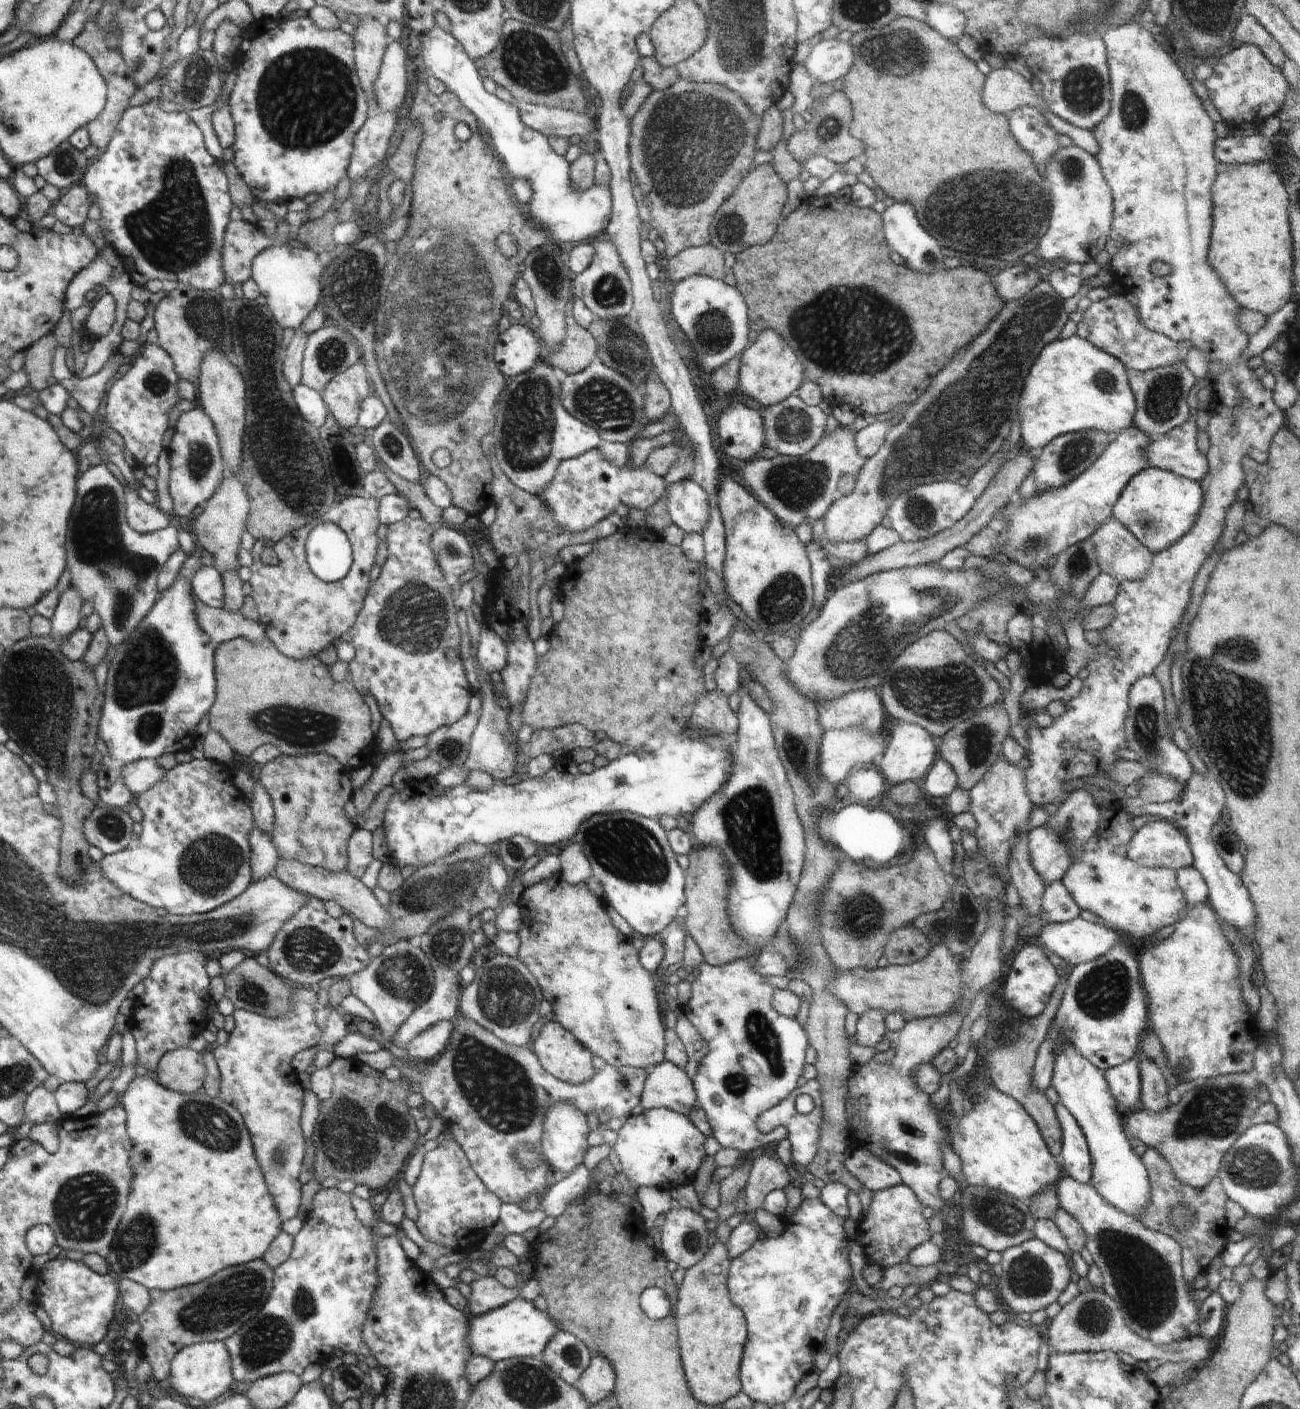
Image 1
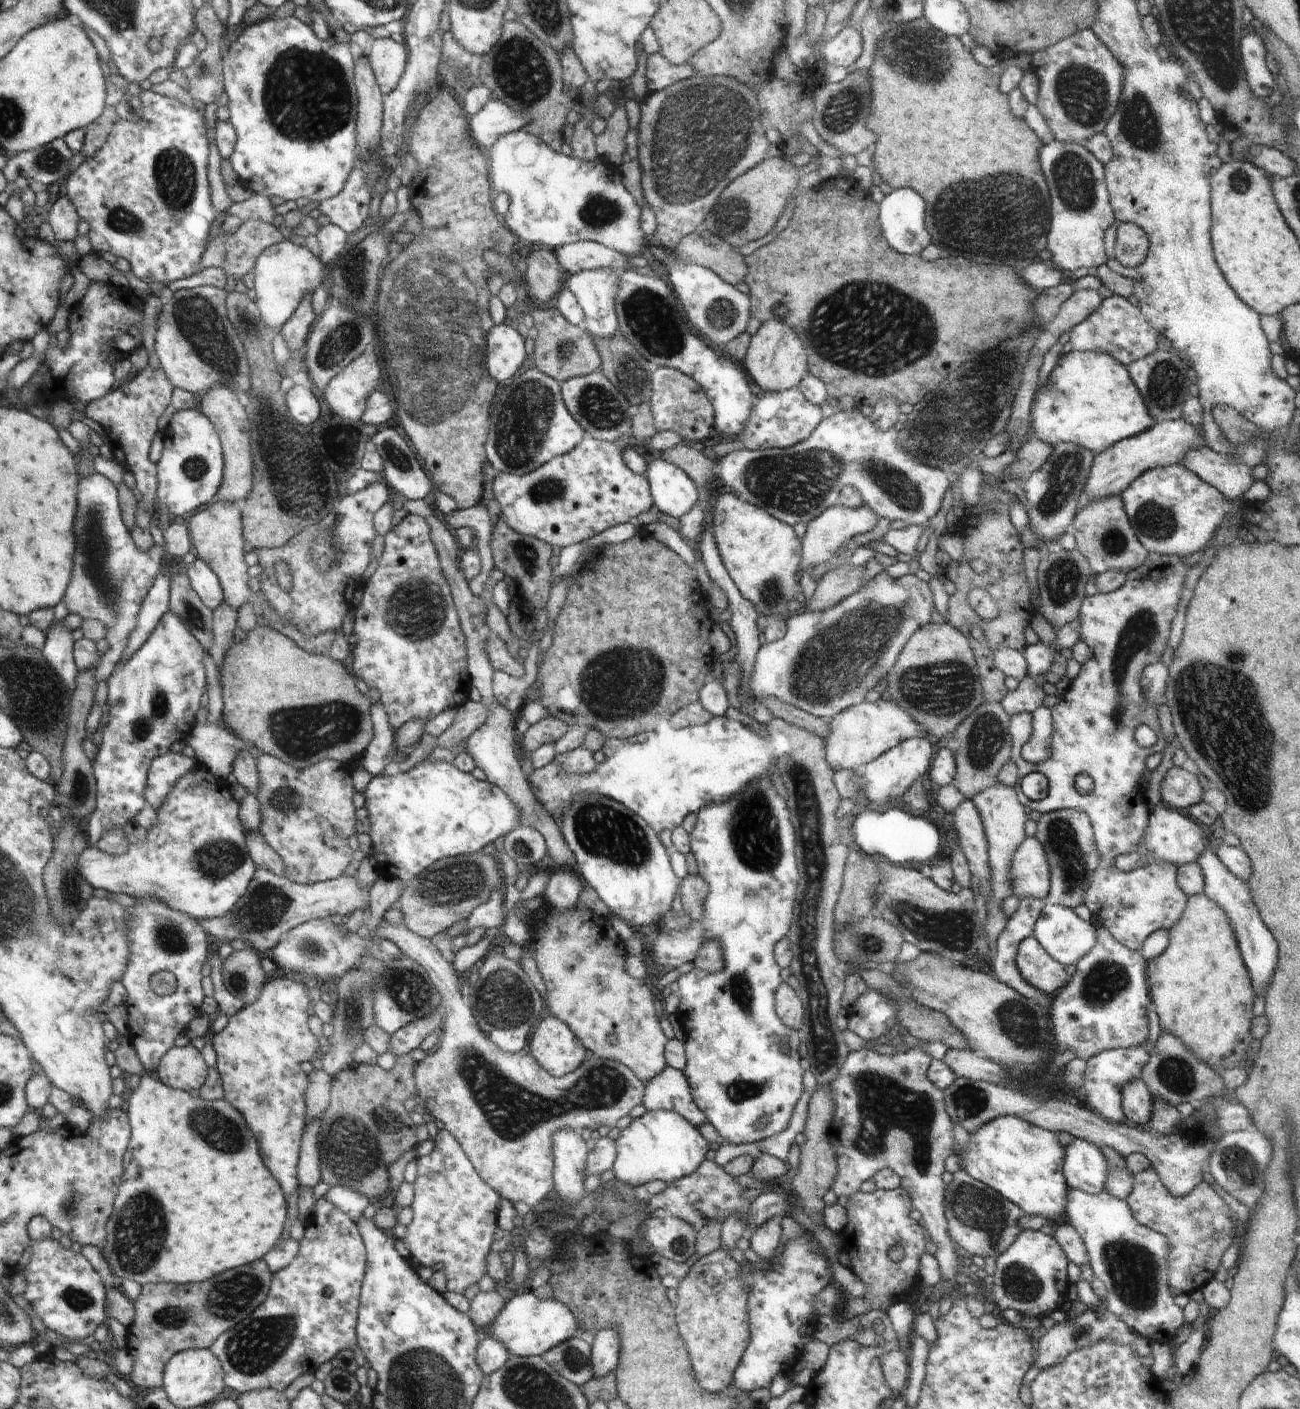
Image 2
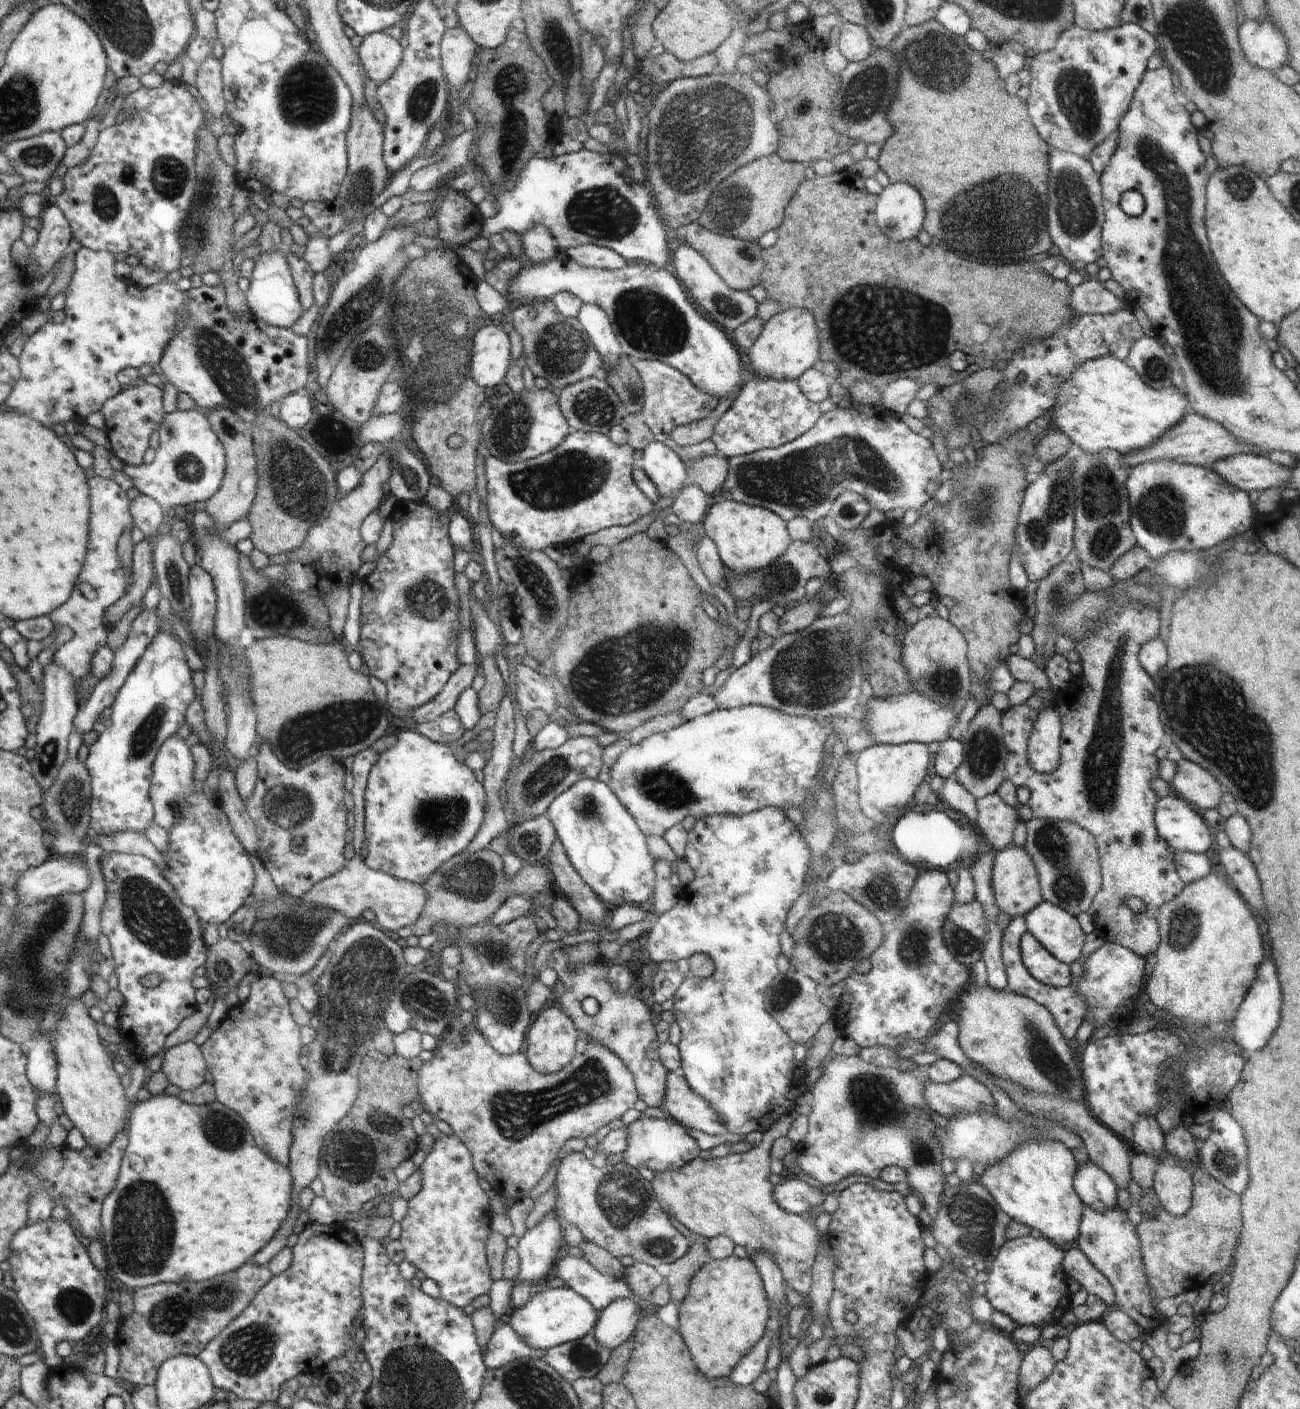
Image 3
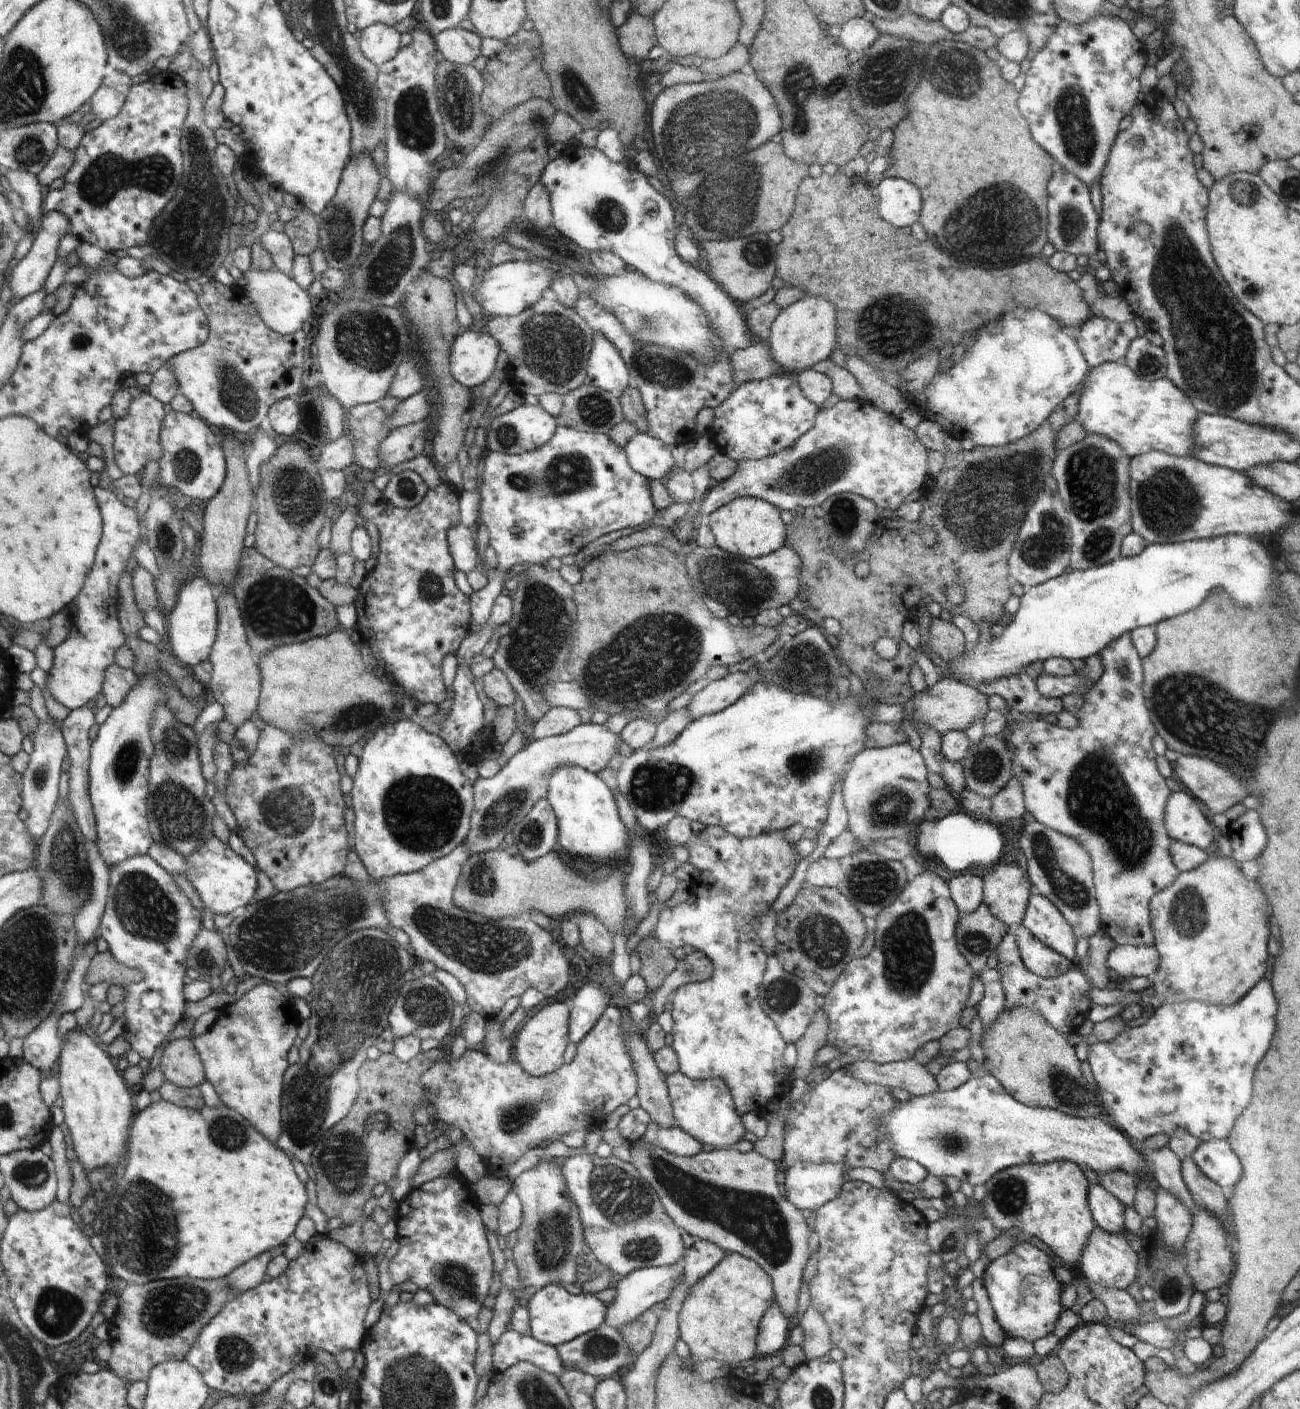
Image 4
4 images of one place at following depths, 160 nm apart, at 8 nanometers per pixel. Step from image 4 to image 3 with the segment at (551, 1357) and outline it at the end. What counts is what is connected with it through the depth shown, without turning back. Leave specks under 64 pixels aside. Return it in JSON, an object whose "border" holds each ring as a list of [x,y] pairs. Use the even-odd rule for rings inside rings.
{"border":[[[505,1320],[499,1323],[485,1346],[485,1363],[488,1369],[497,1369],[512,1360],[526,1357],[545,1358],[546,1354],[546,1351],[527,1345]]]}

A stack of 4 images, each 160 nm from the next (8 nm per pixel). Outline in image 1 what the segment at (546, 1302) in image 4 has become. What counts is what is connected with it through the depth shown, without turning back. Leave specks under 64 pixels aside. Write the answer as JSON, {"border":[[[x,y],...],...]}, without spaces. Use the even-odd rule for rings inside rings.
{"border":[[[518,1297],[492,1312],[472,1316],[466,1344],[473,1356],[492,1358],[494,1363],[515,1357],[538,1357],[560,1330],[558,1322],[547,1311],[542,1312],[532,1301]]]}

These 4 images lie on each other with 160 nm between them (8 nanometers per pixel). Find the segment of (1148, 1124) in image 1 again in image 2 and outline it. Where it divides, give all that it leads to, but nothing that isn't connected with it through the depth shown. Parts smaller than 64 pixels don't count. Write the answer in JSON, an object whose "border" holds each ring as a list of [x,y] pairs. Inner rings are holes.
{"border":[[[957,1077],[948,1088],[942,1090],[946,1114],[952,1116],[954,1126],[960,1125],[968,1132],[978,1130],[982,1124],[992,1122],[998,1116],[1018,1116],[1026,1120],[1029,1124],[1041,1127],[1049,1132],[1068,1132],[1068,1134],[1084,1139],[1091,1144],[1109,1146],[1120,1156],[1126,1158],[1133,1153],[1141,1153],[1148,1158],[1154,1172],[1158,1174],[1162,1186],[1176,1198],[1186,1196],[1192,1192],[1202,1179],[1203,1171],[1206,1171],[1208,1158],[1212,1154],[1212,1148],[1216,1146],[1216,1139],[1224,1133],[1218,1128],[1218,1118],[1216,1118],[1216,1106],[1214,1097],[1210,1097],[1200,1106],[1201,1110],[1194,1110],[1191,1116],[1181,1116],[1180,1124],[1170,1132],[1168,1136],[1154,1136],[1143,1126],[1129,1124],[1126,1121],[1110,1122],[1104,1120],[1102,1116],[1096,1114],[1088,1107],[1080,1108],[1076,1104],[1046,1098],[1040,1100],[1038,1096],[1033,1096],[1026,1092],[1014,1092],[1002,1086],[994,1086],[986,1082],[972,1081],[963,1077]]]}

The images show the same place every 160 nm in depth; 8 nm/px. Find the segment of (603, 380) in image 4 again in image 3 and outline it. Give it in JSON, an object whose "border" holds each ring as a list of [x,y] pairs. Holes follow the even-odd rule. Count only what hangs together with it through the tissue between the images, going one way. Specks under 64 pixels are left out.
{"border":[[[583,303],[577,319],[581,322],[594,348],[601,354],[604,366],[613,367],[622,354],[607,312],[597,304]]]}

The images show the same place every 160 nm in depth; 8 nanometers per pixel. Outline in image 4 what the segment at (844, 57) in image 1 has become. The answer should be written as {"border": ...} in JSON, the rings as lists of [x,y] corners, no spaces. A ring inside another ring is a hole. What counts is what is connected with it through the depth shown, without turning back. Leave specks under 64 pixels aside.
{"border":[[[854,17],[841,27],[839,40],[849,51],[864,52],[880,35],[871,20],[862,17]]]}

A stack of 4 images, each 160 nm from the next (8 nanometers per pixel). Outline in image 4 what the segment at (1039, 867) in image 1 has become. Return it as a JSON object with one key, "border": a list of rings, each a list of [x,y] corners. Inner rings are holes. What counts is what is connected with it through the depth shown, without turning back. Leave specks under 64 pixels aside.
{"border":[[[1008,859],[983,876],[983,903],[998,920],[1001,920],[1010,929],[1022,925],[1027,905],[1033,895],[1030,891],[1033,884],[1029,881],[1028,876],[1027,870],[1022,869],[1018,862],[1014,860],[1008,862]]]}

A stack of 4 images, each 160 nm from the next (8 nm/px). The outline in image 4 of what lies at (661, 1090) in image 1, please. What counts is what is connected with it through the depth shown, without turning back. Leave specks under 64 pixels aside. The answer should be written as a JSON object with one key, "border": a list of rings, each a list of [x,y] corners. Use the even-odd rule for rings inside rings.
{"border":[[[680,1071],[666,1076],[672,1098],[673,1115],[679,1127],[697,1138],[702,1144],[715,1149],[732,1148],[734,1142],[743,1138],[744,1124],[737,1113],[729,1086],[719,1078],[694,1080]]]}

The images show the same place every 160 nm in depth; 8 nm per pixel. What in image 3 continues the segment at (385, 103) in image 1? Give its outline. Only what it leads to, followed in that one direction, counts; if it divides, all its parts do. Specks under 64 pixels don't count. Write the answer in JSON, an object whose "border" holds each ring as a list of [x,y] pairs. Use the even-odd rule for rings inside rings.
{"border":[[[383,31],[364,37],[356,51],[368,78],[376,84],[388,81],[402,61],[400,44]]]}

